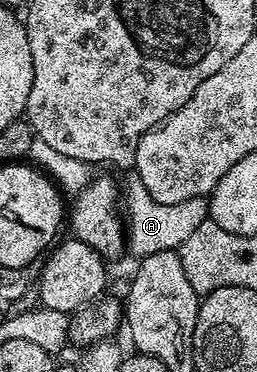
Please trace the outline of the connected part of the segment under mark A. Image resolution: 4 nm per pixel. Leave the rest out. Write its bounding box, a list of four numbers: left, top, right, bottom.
[121,174,209,259]

